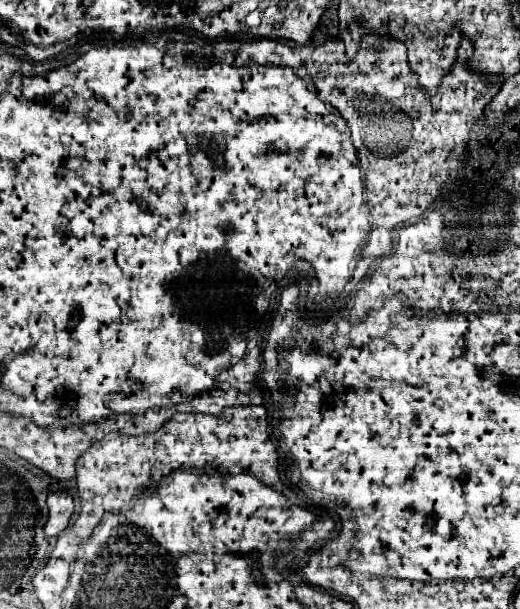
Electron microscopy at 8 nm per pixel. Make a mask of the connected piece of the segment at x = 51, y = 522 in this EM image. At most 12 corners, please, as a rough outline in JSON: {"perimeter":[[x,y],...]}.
{"perimeter":[[67,493],[47,497],[45,537],[57,537],[69,525],[73,499]]}

